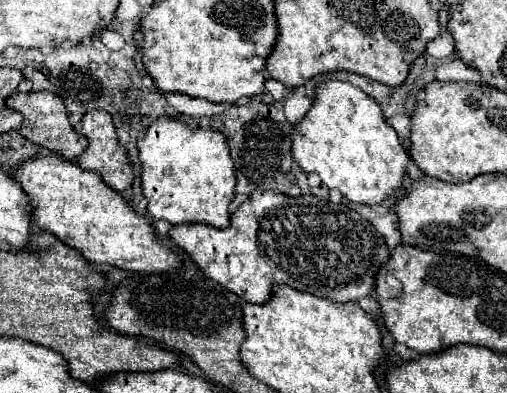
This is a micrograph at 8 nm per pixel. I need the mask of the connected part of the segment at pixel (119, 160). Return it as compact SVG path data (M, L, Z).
M92 110L92 112L84 114L82 122L78 122L74 128L88 138L88 148L80 154L78 166L84 170L98 172L104 178L104 182L110 188L114 188L116 192L128 190L134 180L134 164L128 160L128 150L118 142L112 116L106 110Z

